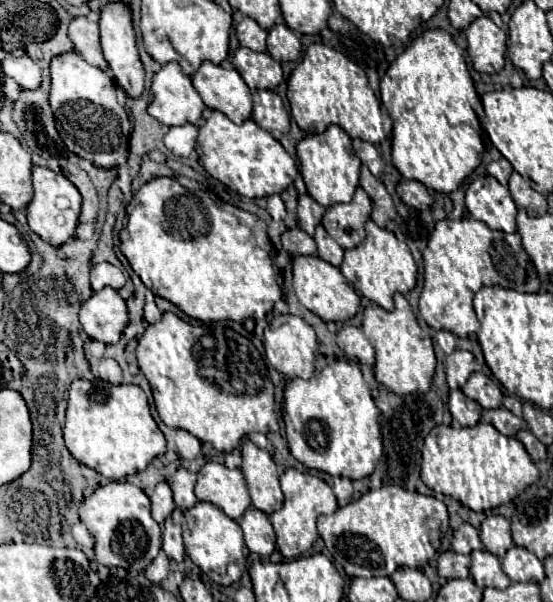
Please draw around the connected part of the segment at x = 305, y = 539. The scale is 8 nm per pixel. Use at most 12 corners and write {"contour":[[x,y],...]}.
{"contour":[[281,475],[283,507],[271,515],[277,549],[295,559],[319,537],[337,499],[315,475]]}

